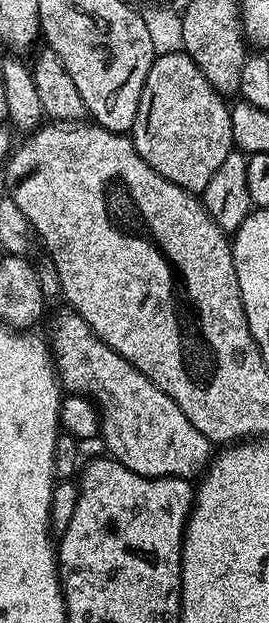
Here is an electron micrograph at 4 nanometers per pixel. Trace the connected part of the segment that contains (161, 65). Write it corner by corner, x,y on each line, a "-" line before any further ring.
160,52
153,58
150,72
146,72
130,137
134,148
138,148
138,156
158,176
166,176
170,184
199,195
234,149
230,106
225,95
219,94
210,80
202,76
202,68
188,54

